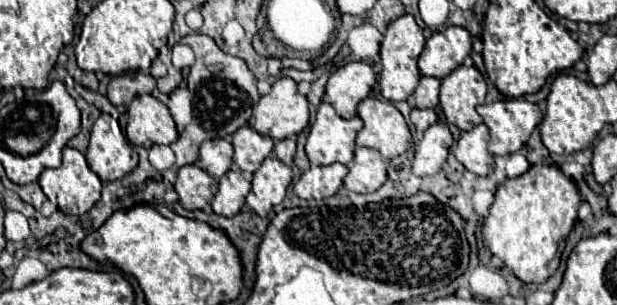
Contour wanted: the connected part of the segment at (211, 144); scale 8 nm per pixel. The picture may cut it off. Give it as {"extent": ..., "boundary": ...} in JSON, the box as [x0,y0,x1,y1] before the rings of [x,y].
{"extent":[195,139,232,179],"boundary":[[[210,139],[204,141],[199,149],[199,156],[195,163],[200,169],[212,175],[214,179],[220,179],[232,165],[232,143],[228,139]]]}

